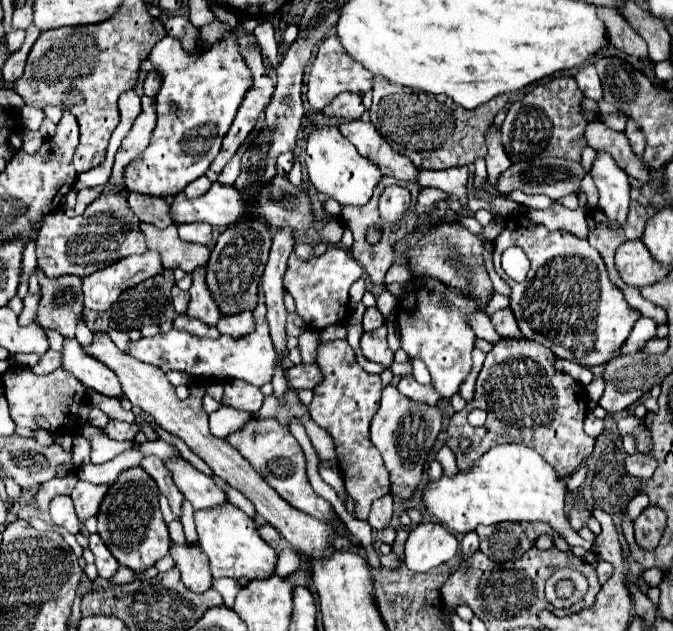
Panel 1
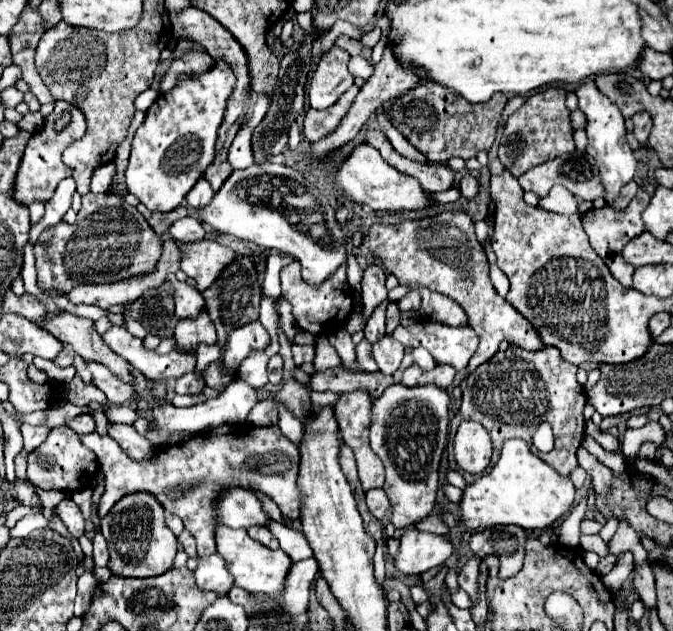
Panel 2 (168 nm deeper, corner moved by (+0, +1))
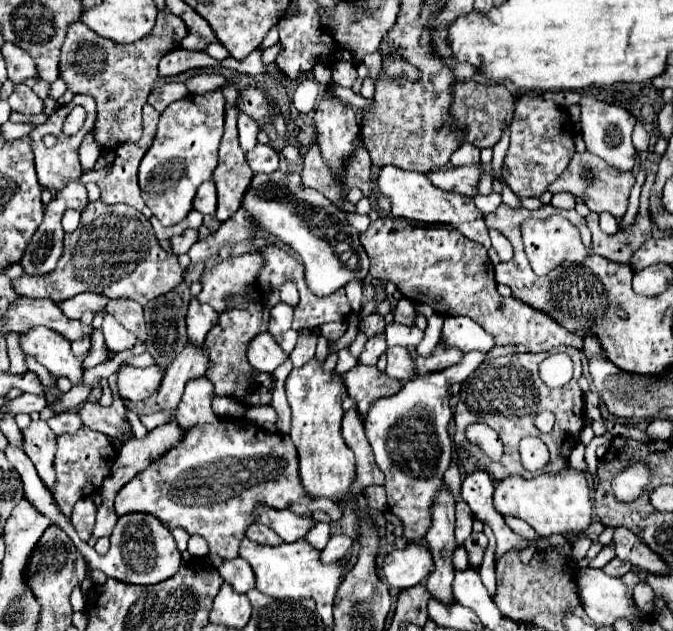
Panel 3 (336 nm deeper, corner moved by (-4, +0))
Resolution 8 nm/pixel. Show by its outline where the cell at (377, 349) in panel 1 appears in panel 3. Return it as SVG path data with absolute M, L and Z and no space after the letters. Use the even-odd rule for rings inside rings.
M389 348L387 350L387 370L385 374L389 378L395 378L395 380L401 380L401 382L407 382L409 378L415 378L417 376L417 368L415 368L415 362L409 354L407 348Z

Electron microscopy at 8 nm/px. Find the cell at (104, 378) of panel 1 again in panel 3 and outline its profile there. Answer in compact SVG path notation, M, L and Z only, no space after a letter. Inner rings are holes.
M123 366L119 370L119 392L121 398L127 398L131 402L139 402L149 398L163 380L163 372L159 366L149 368L135 368L135 366Z

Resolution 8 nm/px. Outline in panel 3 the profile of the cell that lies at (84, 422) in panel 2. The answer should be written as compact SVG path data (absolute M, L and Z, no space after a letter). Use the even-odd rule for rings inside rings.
M61 412L57 416L53 416L49 422L49 428L61 436L61 434L67 434L67 432L77 432L81 428L81 422L79 422L79 416L75 412Z

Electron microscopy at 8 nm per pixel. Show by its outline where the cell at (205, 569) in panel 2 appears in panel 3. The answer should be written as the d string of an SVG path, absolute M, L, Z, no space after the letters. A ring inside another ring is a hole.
M243 558L225 560L225 564L221 564L221 568L217 568L217 570L223 576L223 580L233 584L233 588L241 594L255 588L255 572L249 564L245 564Z

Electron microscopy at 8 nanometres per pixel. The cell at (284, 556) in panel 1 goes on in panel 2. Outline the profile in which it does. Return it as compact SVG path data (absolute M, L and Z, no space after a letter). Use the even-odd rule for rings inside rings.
M271 521L269 529L273 531L273 535L279 541L280 548L287 553L292 562L298 562L313 555L311 547L309 547L309 543L301 531L293 531L293 529L277 523L277 521Z

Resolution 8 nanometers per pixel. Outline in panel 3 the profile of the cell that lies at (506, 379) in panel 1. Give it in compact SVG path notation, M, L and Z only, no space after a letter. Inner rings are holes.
M563 346L563 352L569 354L573 364L575 364L575 374L573 374L571 382L561 386L561 388L551 390L539 378L537 366L545 358L545 354L521 354L521 352L505 354L505 356L483 362L477 368L477 372L473 374L473 378L467 380L467 386L465 386L465 382L461 384L459 404L455 406L455 414L453 414L453 420L457 426L453 440L459 446L457 460L467 472L473 472L475 464L479 464L477 454L471 452L475 446L469 444L469 440L465 436L465 428L473 422L483 422L483 424L491 426L499 434L499 438L505 446L505 456L501 458L499 466L483 464L485 472L489 472L497 480L503 480L505 476L513 476L513 474L531 479L543 472L555 474L567 466L569 454L571 454L573 446L579 442L579 432L583 428L583 392L577 386L577 380L581 376L581 352L571 346ZM525 378L527 378L527 392L525 392ZM541 410L551 410L555 414L555 428L549 434L541 434L533 424L533 416ZM523 436L537 436L549 446L551 462L542 471L529 472L523 468L521 460L519 460L519 440Z

